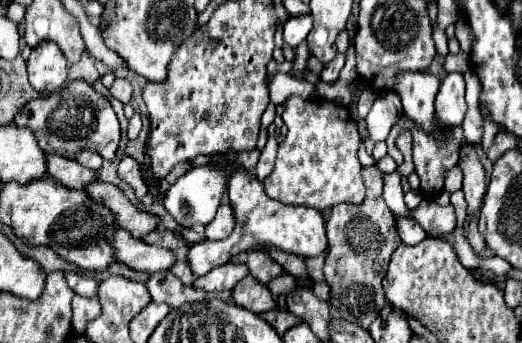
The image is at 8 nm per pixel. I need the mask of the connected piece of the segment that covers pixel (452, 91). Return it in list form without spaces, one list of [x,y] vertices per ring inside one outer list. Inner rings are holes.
[[[447,74],[447,78],[441,84],[441,90],[435,100],[435,112],[437,118],[447,126],[461,126],[467,104],[465,104],[465,80],[463,74]]]

